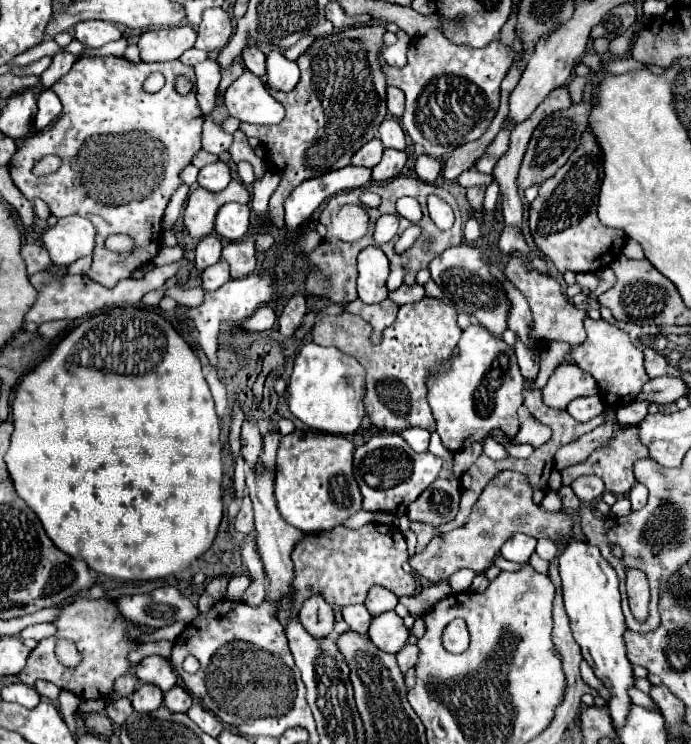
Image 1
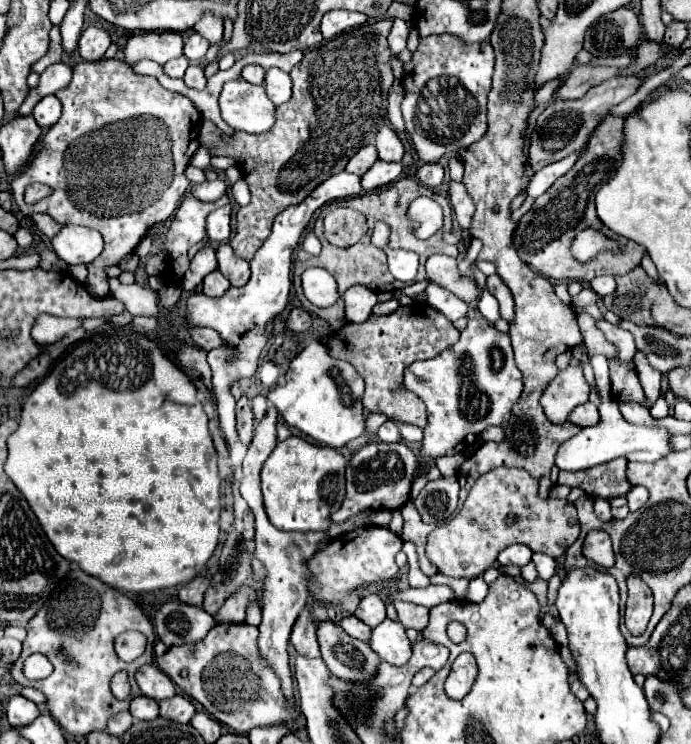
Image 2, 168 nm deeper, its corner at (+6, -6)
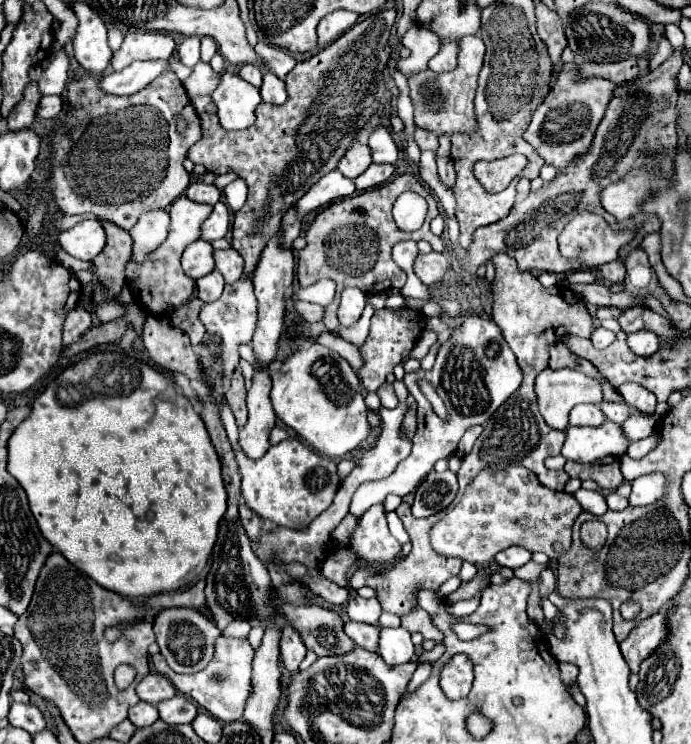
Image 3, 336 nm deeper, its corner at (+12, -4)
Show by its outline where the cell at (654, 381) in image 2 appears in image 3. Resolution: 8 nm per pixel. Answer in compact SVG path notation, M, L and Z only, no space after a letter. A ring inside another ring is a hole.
M642 329L636 333L628 333L628 345L636 355L650 355L660 347L660 339L656 337L656 333Z

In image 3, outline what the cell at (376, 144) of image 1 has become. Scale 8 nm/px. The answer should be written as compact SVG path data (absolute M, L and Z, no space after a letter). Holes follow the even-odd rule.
M354 143L338 161L338 171L348 179L356 179L364 169L368 169L370 163L372 163L372 157L370 157L368 145Z

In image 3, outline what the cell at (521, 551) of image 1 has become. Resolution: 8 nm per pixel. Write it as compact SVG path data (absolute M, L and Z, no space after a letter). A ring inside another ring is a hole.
M508 547L496 555L496 563L502 567L508 567L512 571L526 565L530 559L532 559L532 553L526 551L524 547Z

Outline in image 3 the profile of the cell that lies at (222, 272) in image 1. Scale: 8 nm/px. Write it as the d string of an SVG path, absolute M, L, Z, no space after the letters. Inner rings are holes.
M212 271L204 277L200 277L196 281L198 285L198 297L204 301L204 303L210 303L210 301L216 301L220 295L222 295L222 289L224 289L224 277L220 275L220 271Z

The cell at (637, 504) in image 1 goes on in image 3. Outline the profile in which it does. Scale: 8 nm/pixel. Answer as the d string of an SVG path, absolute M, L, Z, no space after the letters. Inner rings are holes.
M648 473L632 481L630 505L654 505L662 501L666 489L664 473Z

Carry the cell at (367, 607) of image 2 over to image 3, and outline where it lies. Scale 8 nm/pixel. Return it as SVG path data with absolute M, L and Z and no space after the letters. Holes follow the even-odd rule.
M352 597L348 601L348 617L352 621L360 621L360 623L376 623L380 617L380 603L378 599L362 599L362 597Z

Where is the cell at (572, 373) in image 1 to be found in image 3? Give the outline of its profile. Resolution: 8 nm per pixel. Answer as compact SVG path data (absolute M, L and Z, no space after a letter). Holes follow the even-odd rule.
M546 367L536 377L536 397L538 397L538 405L540 405L540 415L544 417L544 421L552 429L564 431L568 427L570 409L580 403L600 403L602 389L600 389L598 381L594 381L592 377L586 377L580 371L574 371L574 369L556 369L554 371L554 369Z

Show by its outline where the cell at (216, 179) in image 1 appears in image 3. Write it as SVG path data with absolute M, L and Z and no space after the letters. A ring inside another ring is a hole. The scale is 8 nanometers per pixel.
M194 181L186 189L186 197L196 201L196 203L216 205L220 201L220 189L216 185L208 185L204 181Z

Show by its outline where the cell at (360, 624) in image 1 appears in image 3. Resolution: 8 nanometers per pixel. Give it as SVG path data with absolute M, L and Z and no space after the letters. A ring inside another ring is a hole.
M348 621L344 627L344 633L362 649L366 651L376 651L378 649L378 637L380 631L376 625L364 625L356 621Z

